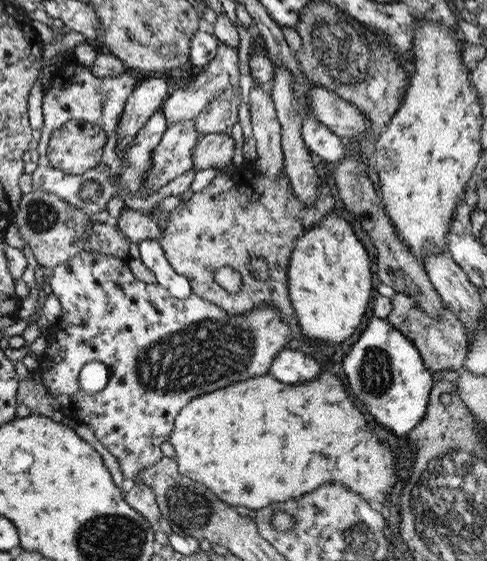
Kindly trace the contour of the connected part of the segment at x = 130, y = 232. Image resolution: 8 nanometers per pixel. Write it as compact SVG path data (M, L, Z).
M125 206L114 220L116 228L124 238L135 244L153 238L151 228L155 228L155 221L154 214L145 214Z

